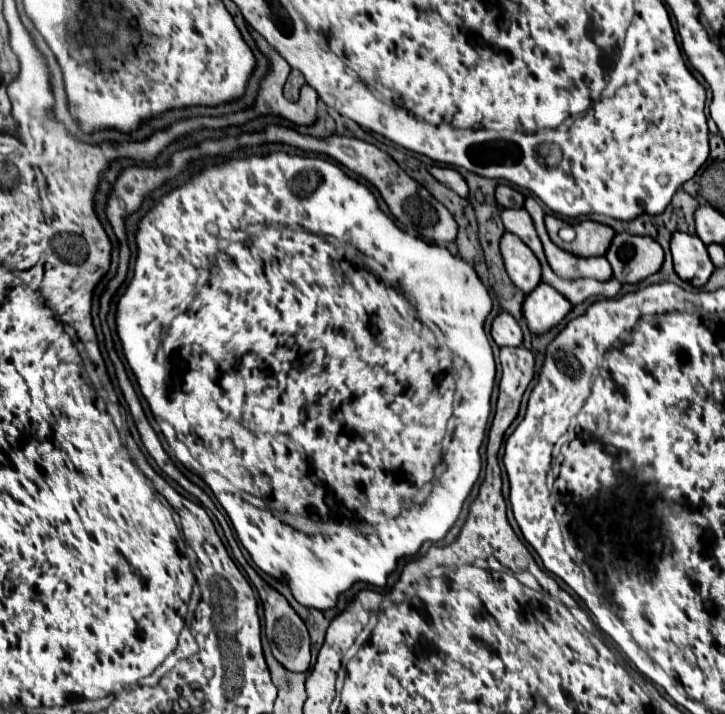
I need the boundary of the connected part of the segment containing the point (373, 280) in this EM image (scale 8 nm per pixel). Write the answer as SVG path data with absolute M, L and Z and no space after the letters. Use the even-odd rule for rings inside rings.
M273 151L271 155L251 155L247 159L229 159L229 161L219 163L219 165L203 167L197 175L187 179L183 185L179 185L177 189L163 195L141 217L139 227L137 227L137 235L135 235L135 243L137 243L137 259L135 259L135 267L133 267L133 279L129 281L125 293L121 295L121 299L117 303L117 335L119 335L121 345L123 345L123 355L131 367L131 371L135 373L139 389L141 389L143 397L147 399L147 403L153 411L153 417L159 423L161 433L165 435L175 457L189 471L193 471L211 487L217 501L227 511L239 541L243 543L243 547L249 551L253 563L263 573L271 575L277 581L285 581L297 603L325 611L325 609L335 607L339 595L345 593L347 589L351 589L353 583L357 583L357 581L367 581L371 585L385 587L387 577L395 569L397 559L401 559L405 555L415 555L425 541L439 541L447 535L447 531L457 521L461 507L463 507L467 495L471 493L471 487L475 485L475 481L481 473L479 447L485 439L485 429L487 429L487 421L489 421L489 413L491 413L491 391L493 391L493 381L495 381L493 351L491 351L491 345L489 345L487 335L483 331L483 323L493 307L493 301L491 301L487 287L481 283L475 267L469 261L463 261L459 255L453 255L447 247L441 247L435 243L429 245L421 237L409 235L403 229L399 229L393 223L393 219L389 219L381 211L371 189L367 185L359 183L357 179L351 179L337 163L333 163L329 159L319 159L319 157L287 155L283 151ZM309 217L313 217L317 221L315 223L317 231L309 229L309 223L305 223ZM239 233L249 235L251 239L231 241L229 235L239 235ZM373 257L377 257L377 261L387 271L401 271L401 287L393 275L383 271L383 277L381 277L365 263L365 259L373 259ZM401 289L405 289L405 297L409 297L409 301L413 301L415 309L404 297ZM425 319L429 319L439 328L435 325L432 325L432 328L429 327L429 321L425 321ZM157 345L163 347L163 353L165 353L163 363L157 361ZM157 363L163 367L163 383L161 385L157 385ZM313 381L319 381L319 391L317 391L317 387L313 387ZM447 427L451 438L453 435L453 441L449 445L449 453L443 457L445 471L443 471L441 481L435 485L435 489L429 495L425 505L411 503L411 509L403 511L403 505L413 501L417 491L425 483L431 483L433 471L441 463L443 437L445 437ZM230 483L247 495L253 495L253 497L267 501L265 507L257 509L255 505L247 503L243 497L233 495L231 491L225 491L225 484ZM275 507L289 511L293 515L301 515L301 517L311 517L315 513L323 523L337 523L339 527L345 527L345 529L333 531L331 533L333 537L331 535L327 537L327 533L321 533L315 537L305 535L305 533L293 529L291 525L285 525L277 517L273 517L271 509L275 511ZM393 519L399 525L395 529L395 533L375 533L375 531L379 531L379 523L393 521Z

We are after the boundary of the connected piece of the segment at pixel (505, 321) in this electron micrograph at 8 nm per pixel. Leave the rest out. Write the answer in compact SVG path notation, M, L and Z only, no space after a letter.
M501 311L495 317L491 335L499 347L519 347L523 343L523 331L521 331L519 323L513 319L513 315L507 311Z

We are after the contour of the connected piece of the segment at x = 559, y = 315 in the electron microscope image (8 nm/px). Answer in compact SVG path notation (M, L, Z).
M541 283L533 293L525 297L525 319L531 333L545 333L555 327L569 311L571 303L553 289L549 283Z

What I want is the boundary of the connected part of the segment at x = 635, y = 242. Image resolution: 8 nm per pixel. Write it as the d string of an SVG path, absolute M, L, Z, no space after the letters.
M617 233L605 255L613 267L613 277L621 283L637 283L659 271L663 265L663 247L653 237Z

